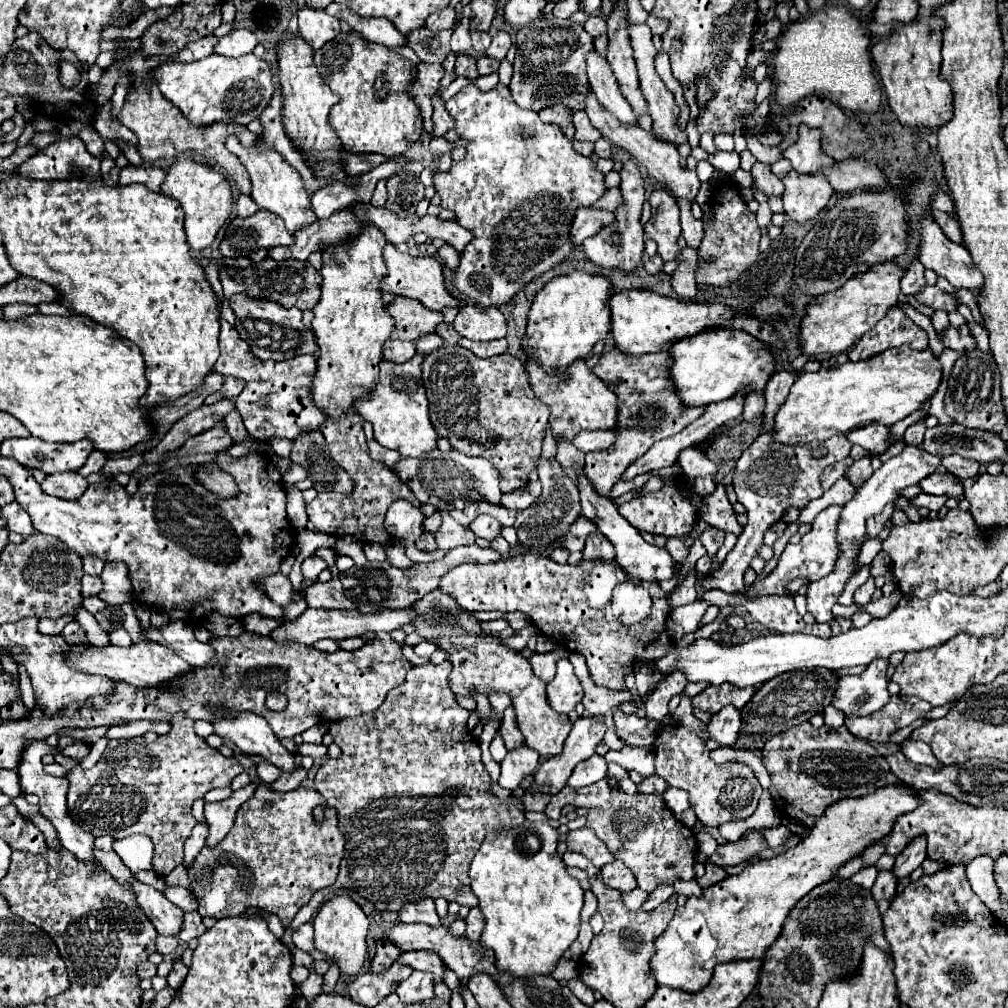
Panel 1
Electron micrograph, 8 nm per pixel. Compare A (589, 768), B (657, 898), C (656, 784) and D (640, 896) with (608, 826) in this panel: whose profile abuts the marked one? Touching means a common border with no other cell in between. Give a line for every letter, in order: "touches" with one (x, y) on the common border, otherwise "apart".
A: touches (587, 785)
B: touches (661, 884)
C: touches (651, 793)
D: touches (642, 889)

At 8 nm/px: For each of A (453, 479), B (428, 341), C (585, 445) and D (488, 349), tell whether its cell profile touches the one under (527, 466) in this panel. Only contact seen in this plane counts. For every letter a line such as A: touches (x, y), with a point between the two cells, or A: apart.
A: touches (485, 459)
B: touches (434, 350)
C: apart
D: touches (479, 356)

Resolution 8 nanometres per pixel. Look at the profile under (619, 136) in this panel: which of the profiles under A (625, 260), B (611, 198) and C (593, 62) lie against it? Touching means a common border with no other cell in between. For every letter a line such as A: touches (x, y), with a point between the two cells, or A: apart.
A: touches (636, 162)
B: apart
C: touches (610, 112)

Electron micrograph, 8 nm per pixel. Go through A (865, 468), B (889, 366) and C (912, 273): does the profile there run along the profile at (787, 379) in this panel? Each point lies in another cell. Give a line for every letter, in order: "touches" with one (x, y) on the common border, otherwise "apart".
A: apart
B: touches (784, 401)
C: apart

